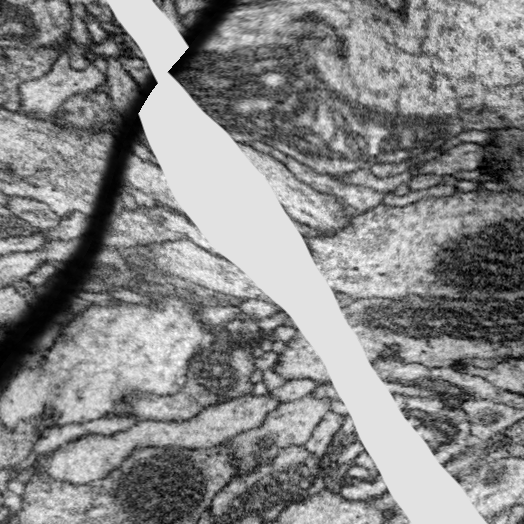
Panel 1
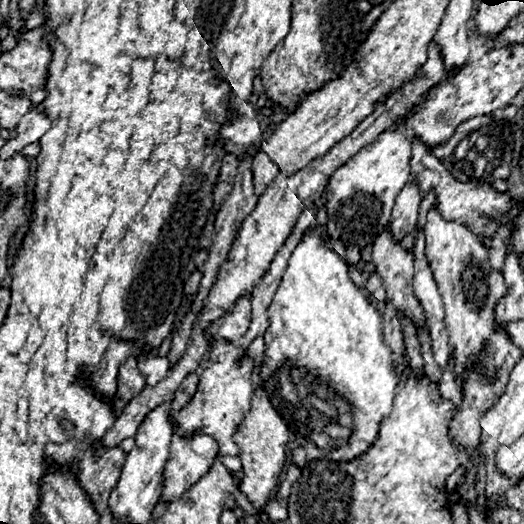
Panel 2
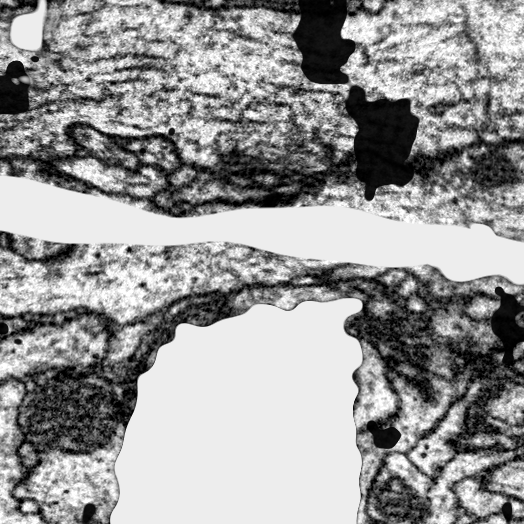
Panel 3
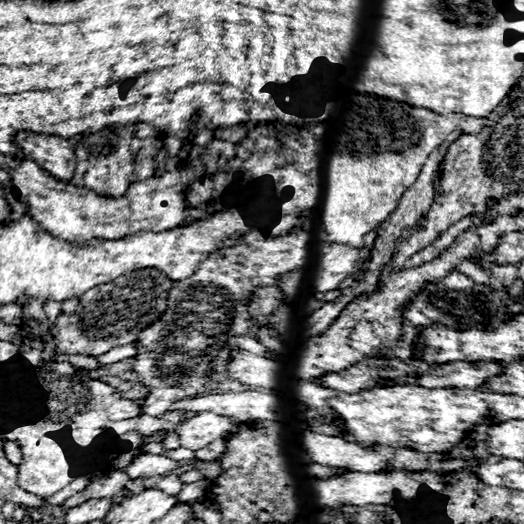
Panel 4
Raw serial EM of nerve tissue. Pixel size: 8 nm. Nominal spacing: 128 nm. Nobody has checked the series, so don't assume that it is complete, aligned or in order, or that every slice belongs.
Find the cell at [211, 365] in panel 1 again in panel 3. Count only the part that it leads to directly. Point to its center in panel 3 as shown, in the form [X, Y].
[91, 472]

